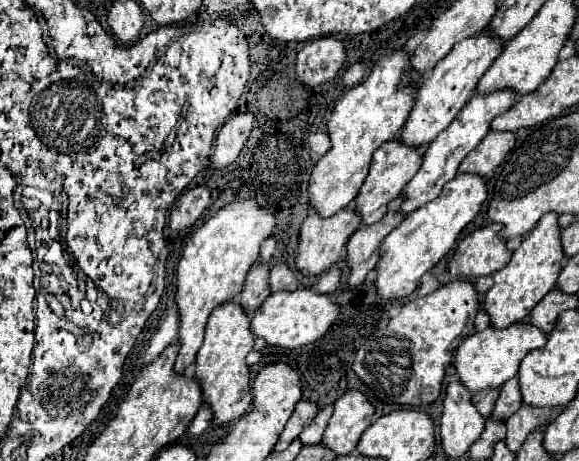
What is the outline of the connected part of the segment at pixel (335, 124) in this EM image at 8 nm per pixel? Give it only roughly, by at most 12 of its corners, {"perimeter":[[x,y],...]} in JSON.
{"perimeter":[[404,47],[338,99],[332,149],[308,183],[330,217],[354,201],[370,157],[400,135],[418,85]]}

